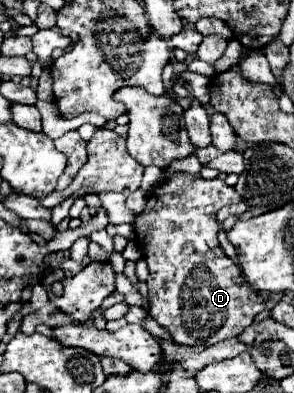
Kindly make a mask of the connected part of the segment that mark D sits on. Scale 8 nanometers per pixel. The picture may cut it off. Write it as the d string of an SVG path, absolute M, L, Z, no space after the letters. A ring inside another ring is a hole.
M174 173L170 175L162 185L152 189L152 195L146 203L146 209L136 217L134 227L136 235L140 239L140 247L144 251L150 275L148 275L148 299L150 309L148 315L156 319L176 343L184 345L200 345L208 347L218 341L224 341L228 337L240 335L248 325L252 325L254 317L264 311L264 299L244 285L242 273L236 267L232 259L224 255L224 251L218 245L218 221L216 213L224 205L240 203L242 197L234 191L234 187L228 187L222 179L202 179L200 175L186 175L186 173Z

